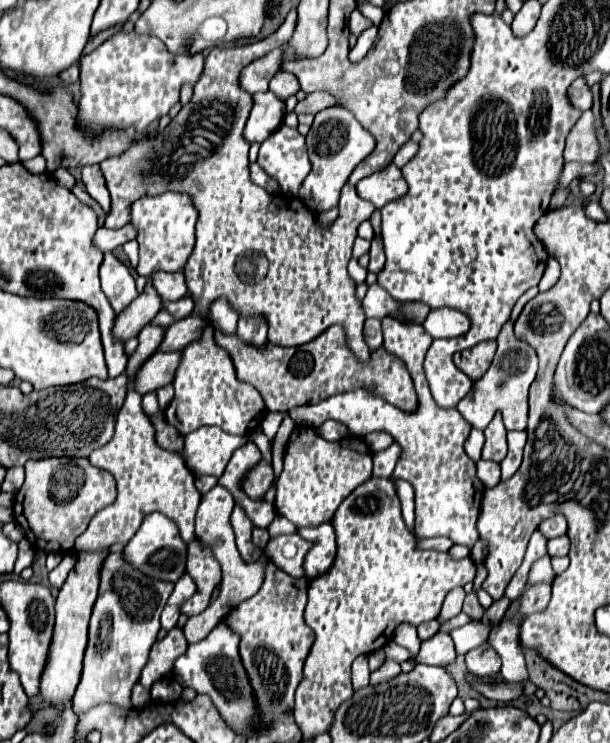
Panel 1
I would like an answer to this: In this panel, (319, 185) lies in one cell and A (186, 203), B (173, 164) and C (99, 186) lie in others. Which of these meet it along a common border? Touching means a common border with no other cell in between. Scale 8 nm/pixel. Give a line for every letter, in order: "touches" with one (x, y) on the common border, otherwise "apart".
A: apart
B: touches (306, 205)
C: apart

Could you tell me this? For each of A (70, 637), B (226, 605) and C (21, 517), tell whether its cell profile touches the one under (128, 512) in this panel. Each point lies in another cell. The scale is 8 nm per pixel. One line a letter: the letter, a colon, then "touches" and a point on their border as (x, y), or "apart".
A: touches (91, 551)
B: touches (195, 516)
C: touches (102, 507)

